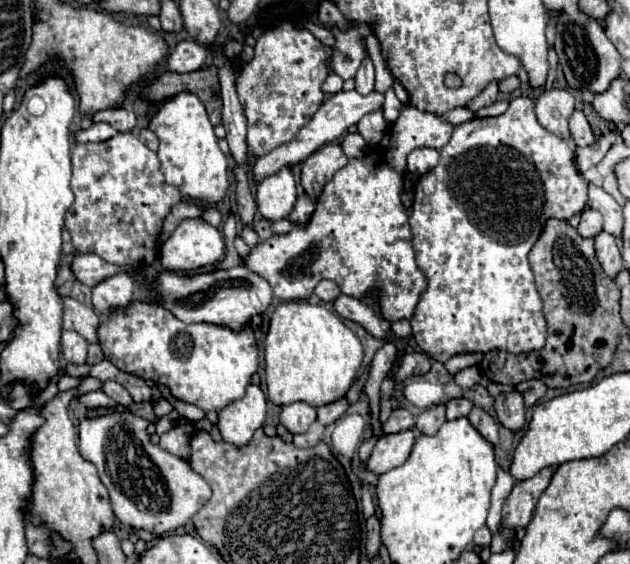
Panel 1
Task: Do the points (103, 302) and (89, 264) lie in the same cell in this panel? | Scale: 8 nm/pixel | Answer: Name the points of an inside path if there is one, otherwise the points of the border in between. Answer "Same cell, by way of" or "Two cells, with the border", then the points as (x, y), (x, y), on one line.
Two cells, with the border (91, 288), (98, 285), (98, 283), (104, 281), (104, 279), (108, 279), (108, 277), (112, 277), (112, 275), (116, 275), (116, 273), (124, 271)

